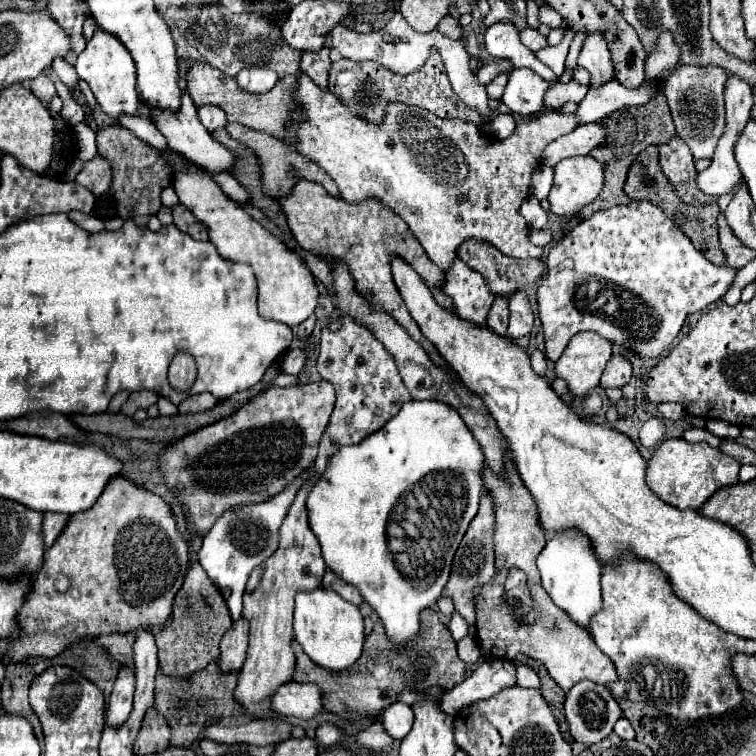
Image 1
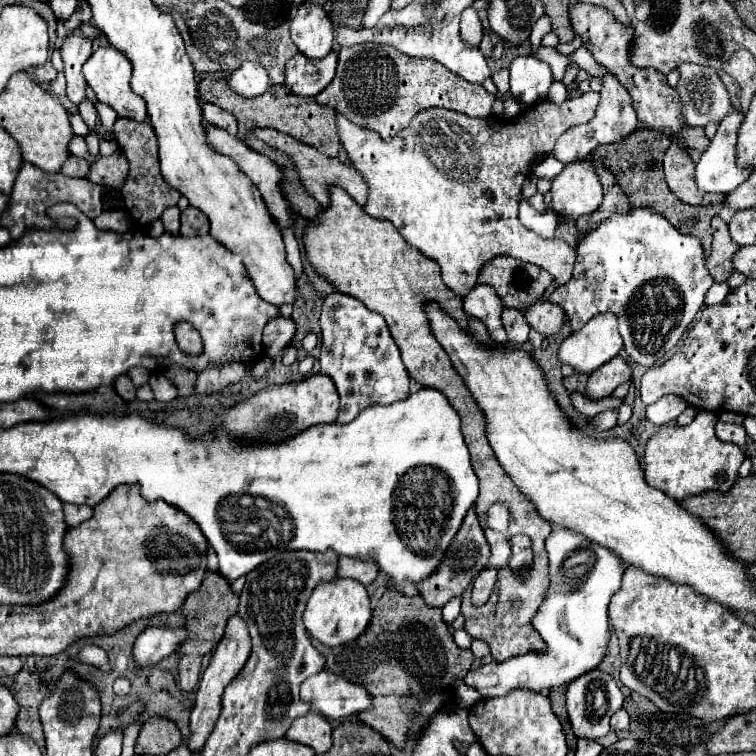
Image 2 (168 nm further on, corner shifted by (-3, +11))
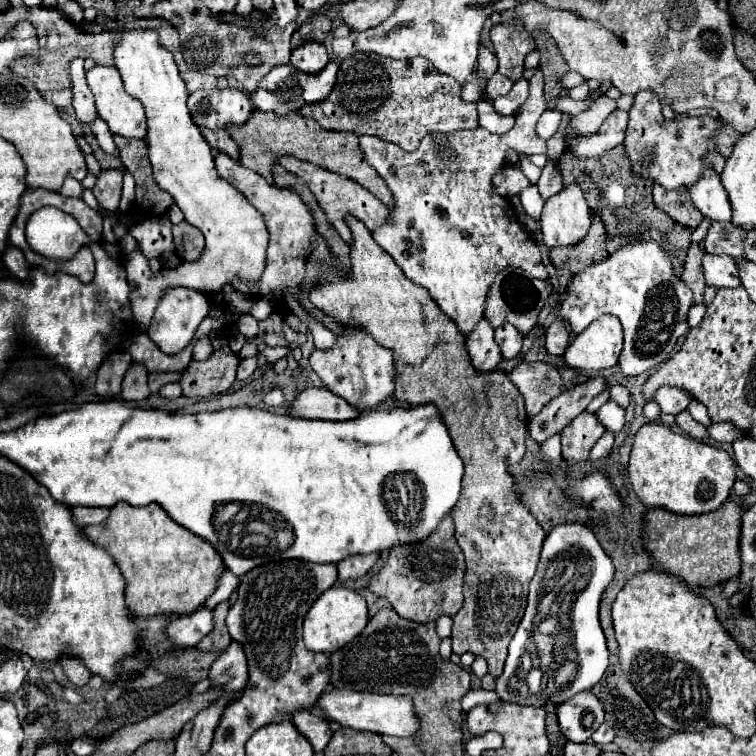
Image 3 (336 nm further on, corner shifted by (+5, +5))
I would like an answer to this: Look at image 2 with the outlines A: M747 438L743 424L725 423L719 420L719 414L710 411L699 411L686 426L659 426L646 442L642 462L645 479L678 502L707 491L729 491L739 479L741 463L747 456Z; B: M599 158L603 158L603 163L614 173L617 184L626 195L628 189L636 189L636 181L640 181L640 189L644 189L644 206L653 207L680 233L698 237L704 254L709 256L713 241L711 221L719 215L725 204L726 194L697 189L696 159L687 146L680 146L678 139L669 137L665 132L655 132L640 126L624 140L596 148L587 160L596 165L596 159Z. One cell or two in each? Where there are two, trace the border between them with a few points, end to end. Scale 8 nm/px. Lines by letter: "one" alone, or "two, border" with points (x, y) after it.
A: two, border (719, 420), (714, 425), (715, 435), (725, 442), (734, 442), (745, 452)
B: two, border (673, 139), (662, 159), (664, 180), (670, 190), (689, 204), (724, 203)

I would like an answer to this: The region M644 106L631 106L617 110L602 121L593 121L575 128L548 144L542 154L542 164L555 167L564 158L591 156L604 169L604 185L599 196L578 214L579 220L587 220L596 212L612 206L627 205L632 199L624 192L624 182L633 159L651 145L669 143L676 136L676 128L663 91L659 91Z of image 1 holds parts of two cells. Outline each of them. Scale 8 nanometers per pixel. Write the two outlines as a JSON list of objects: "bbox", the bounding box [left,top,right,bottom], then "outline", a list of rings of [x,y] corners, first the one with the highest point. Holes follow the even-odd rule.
[{"bbox":[578,91,676,220],"outline":[[[659,91],[644,106],[631,106],[617,110],[602,119],[608,139],[601,147],[594,148],[589,156],[597,160],[604,169],[604,185],[599,196],[578,214],[579,220],[587,220],[596,212],[607,210],[612,206],[627,205],[632,199],[624,192],[624,182],[633,159],[645,148],[651,145],[663,145],[669,143],[676,136],[676,128],[671,117],[671,111],[663,91]]]},{"bbox":[542,121,608,167],"outline":[[[593,121],[575,128],[548,144],[542,154],[542,164],[555,167],[564,158],[588,156],[594,148],[601,147],[608,139],[602,121]]]}]

